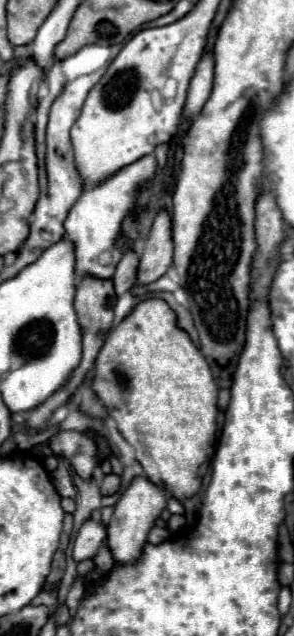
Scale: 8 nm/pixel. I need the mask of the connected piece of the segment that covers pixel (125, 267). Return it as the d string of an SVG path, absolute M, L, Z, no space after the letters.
M127 251L123 255L123 259L119 261L115 275L113 275L113 287L117 297L121 297L125 291L129 291L135 283L135 273L137 273L137 263L139 263L139 255L135 251Z

